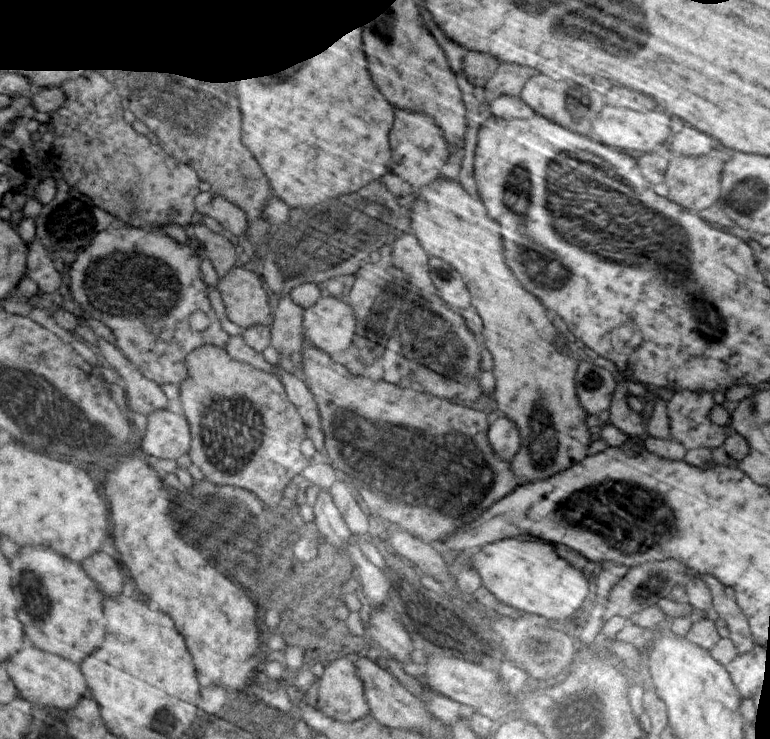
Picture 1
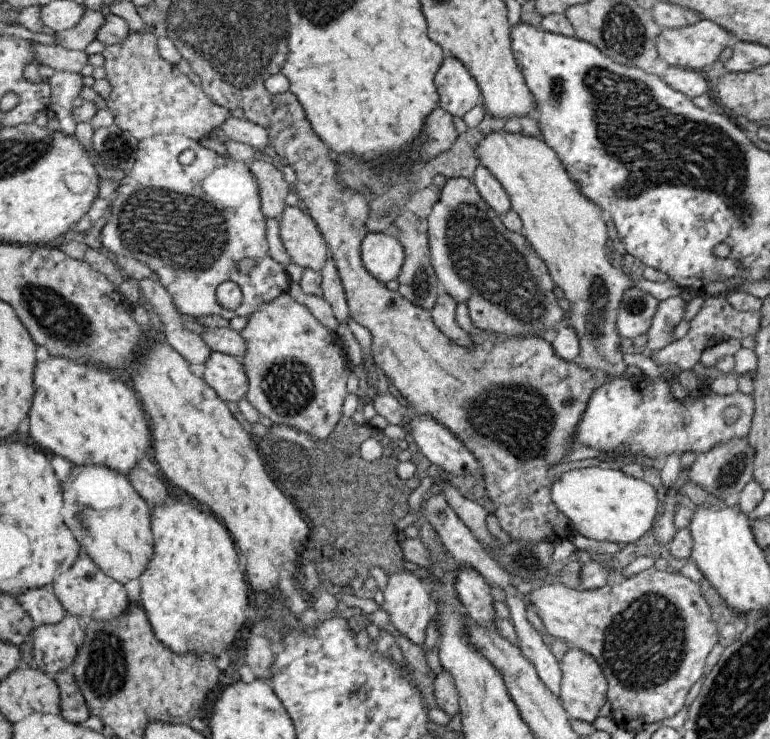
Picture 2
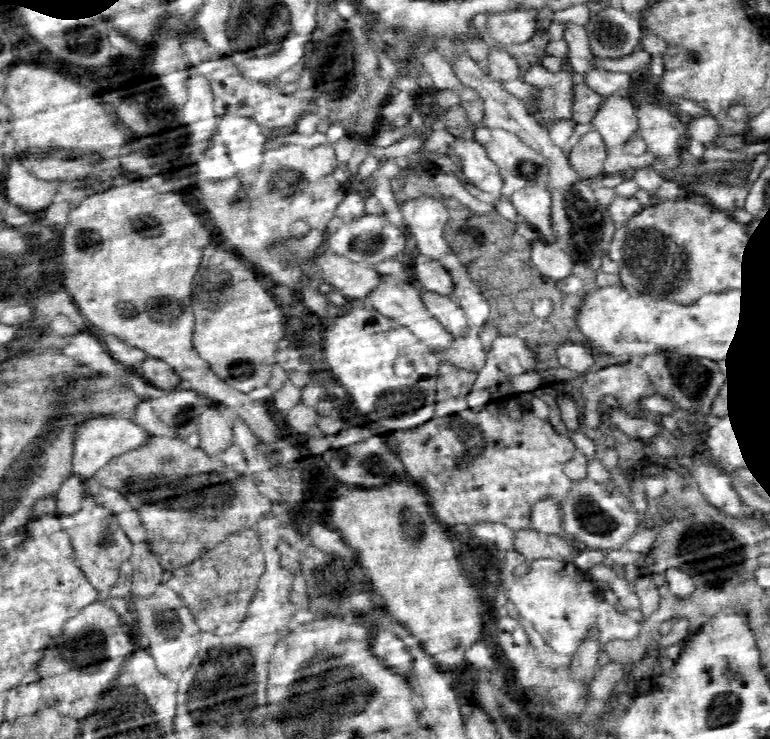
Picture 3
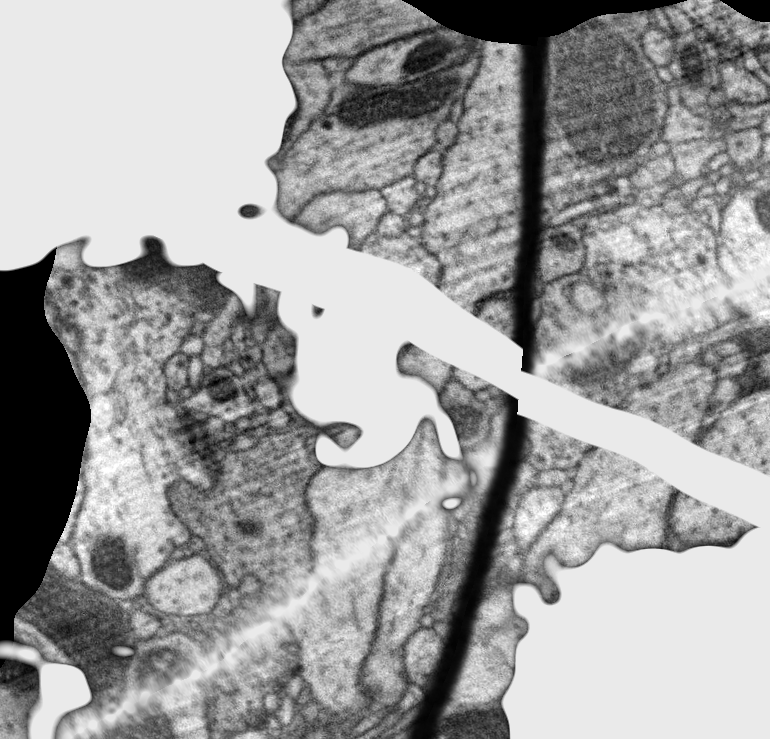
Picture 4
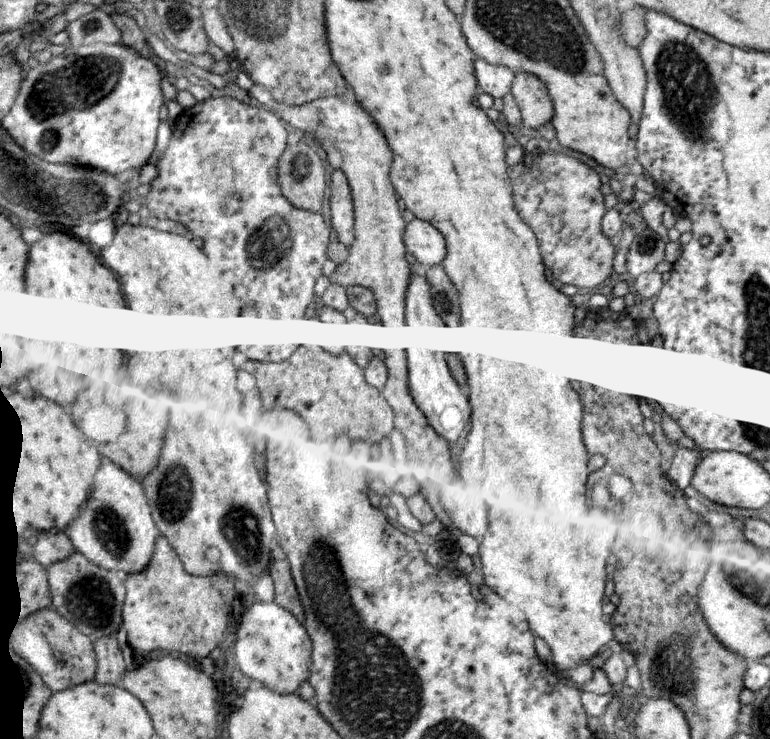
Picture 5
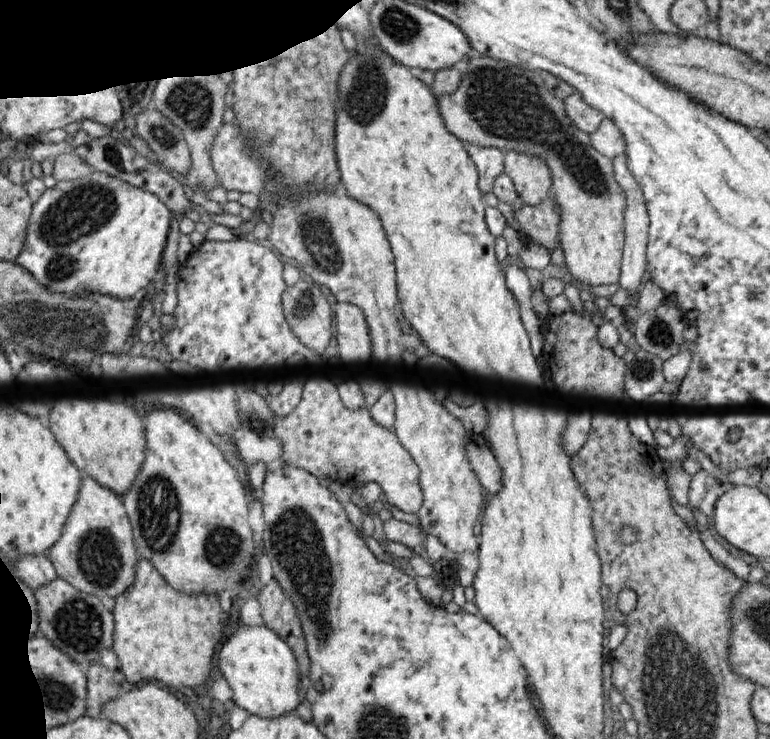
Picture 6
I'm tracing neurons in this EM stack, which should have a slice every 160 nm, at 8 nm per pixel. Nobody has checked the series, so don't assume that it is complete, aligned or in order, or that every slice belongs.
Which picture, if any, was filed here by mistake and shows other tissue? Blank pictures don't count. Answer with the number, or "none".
3

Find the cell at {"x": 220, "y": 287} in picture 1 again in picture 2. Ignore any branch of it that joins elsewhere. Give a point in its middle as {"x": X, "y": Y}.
{"x": 299, "y": 236}

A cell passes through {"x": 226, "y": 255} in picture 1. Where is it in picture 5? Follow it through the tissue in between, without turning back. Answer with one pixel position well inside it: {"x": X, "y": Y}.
{"x": 302, "y": 175}

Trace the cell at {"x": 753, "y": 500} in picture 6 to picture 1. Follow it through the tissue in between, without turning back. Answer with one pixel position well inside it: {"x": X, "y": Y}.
{"x": 529, "y": 575}

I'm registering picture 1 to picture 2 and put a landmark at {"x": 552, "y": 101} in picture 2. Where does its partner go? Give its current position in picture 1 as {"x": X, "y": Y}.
{"x": 511, "y": 180}

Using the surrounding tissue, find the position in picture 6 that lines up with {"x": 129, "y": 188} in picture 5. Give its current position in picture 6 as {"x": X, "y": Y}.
{"x": 128, "y": 332}

